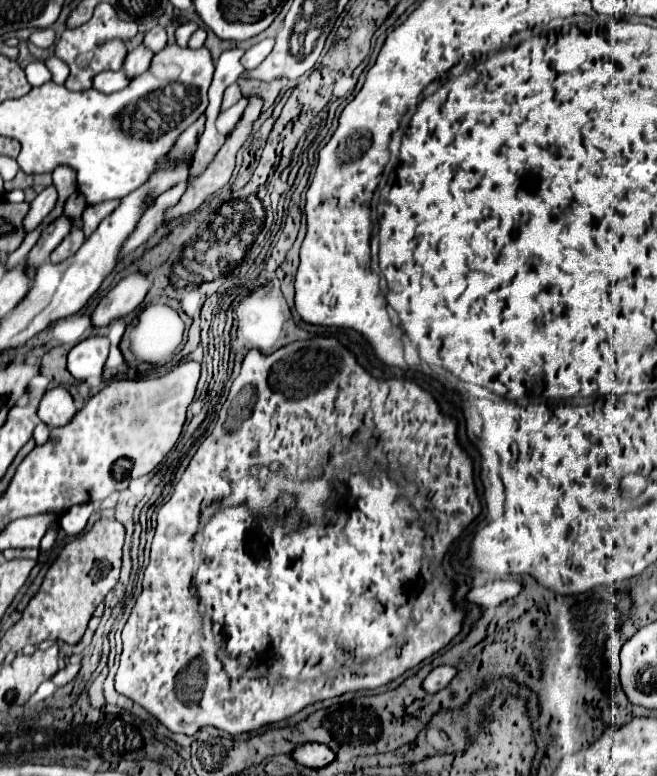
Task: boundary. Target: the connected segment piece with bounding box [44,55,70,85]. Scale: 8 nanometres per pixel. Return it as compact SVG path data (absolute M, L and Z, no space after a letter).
M52 55L52 57L48 57L46 61L46 67L50 69L50 73L52 73L52 81L54 83L58 83L58 85L62 85L64 81L66 81L66 77L68 77L68 65L62 61L62 59L58 59L56 55Z

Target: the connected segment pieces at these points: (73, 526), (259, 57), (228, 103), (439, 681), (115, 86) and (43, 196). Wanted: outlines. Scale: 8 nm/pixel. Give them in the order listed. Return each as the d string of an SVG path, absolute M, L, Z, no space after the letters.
M88 503L88 505L76 505L76 507L68 509L66 515L60 517L60 529L66 535L80 535L84 531L86 521L92 515L92 511L94 511L92 503Z
M264 39L264 41L256 43L254 47L250 47L250 49L244 53L244 57L242 57L244 69L248 69L248 71L256 69L256 67L270 55L272 47L274 47L274 39Z
M237 83L230 85L224 92L220 111L224 111L225 109L232 107L238 102L238 99L240 99L240 97L242 97L242 93L240 93L240 88Z
M440 665L440 667L432 669L432 673L424 679L424 689L428 693L438 693L454 679L454 675L456 675L456 669L452 665Z
M104 71L94 77L94 89L102 91L102 93L120 91L128 83L130 83L130 77L126 75L126 71Z
M54 185L52 187L46 187L32 203L30 203L30 211L26 213L24 217L24 231L30 233L34 231L36 227L40 227L40 223L50 215L50 211L54 209L56 205L56 199L58 199L58 193L54 191Z

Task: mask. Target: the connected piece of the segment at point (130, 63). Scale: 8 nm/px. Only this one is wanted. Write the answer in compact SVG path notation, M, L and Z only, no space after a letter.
M140 43L138 47L134 47L134 49L128 53L126 63L124 63L124 69L128 71L130 77L136 77L136 75L144 73L144 71L150 67L152 57L154 57L154 53L152 53L146 45Z

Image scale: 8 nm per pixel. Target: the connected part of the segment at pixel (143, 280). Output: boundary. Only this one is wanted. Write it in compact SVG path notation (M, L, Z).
M142 271L130 273L100 301L100 305L92 313L92 325L104 327L114 319L132 313L144 301L148 289L150 289L148 273Z

